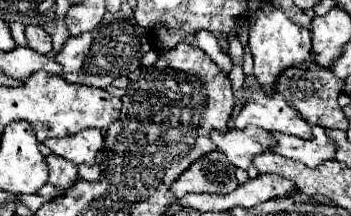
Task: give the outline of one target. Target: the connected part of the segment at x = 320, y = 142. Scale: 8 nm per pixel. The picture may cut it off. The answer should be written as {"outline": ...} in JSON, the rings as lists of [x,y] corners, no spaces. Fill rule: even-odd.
{"outline":[[[314,125],[312,127],[312,139],[298,139],[298,137],[290,137],[290,135],[280,135],[280,133],[272,133],[274,137],[274,145],[270,147],[270,151],[288,157],[288,159],[296,159],[302,161],[308,167],[316,167],[328,159],[334,159],[334,141],[330,141],[324,133],[324,127]]]}

